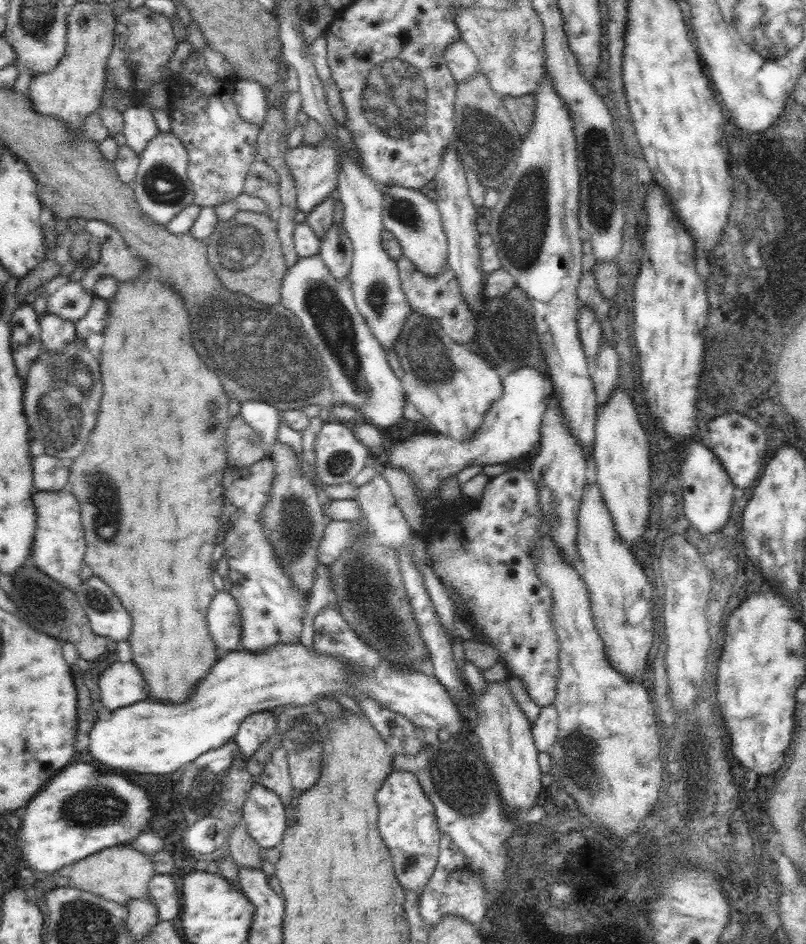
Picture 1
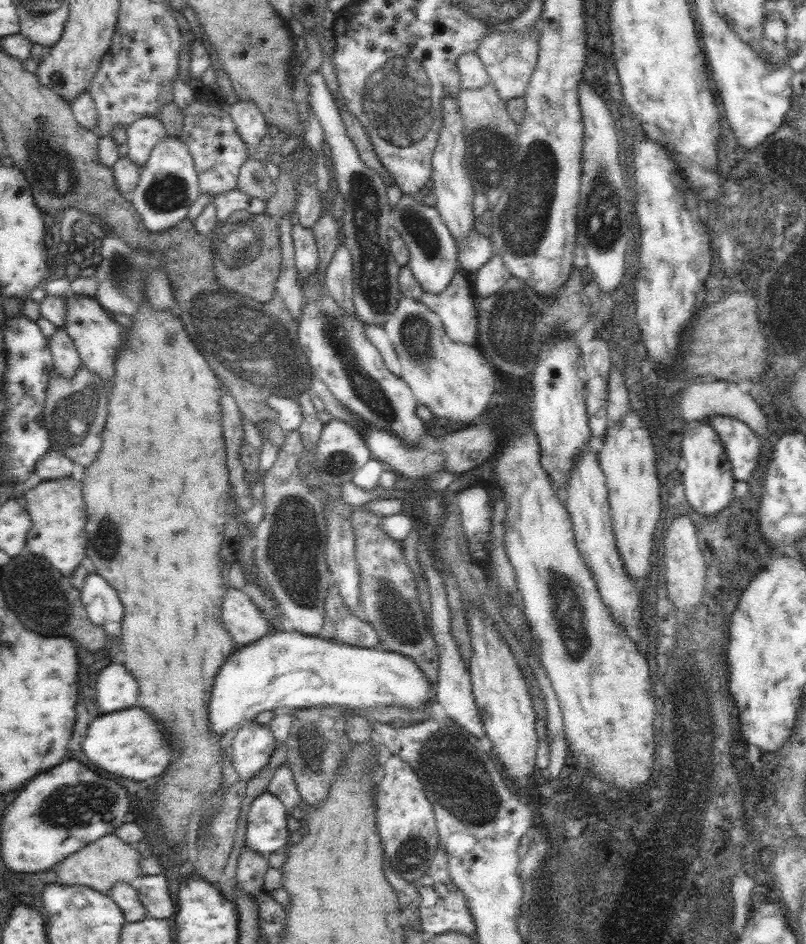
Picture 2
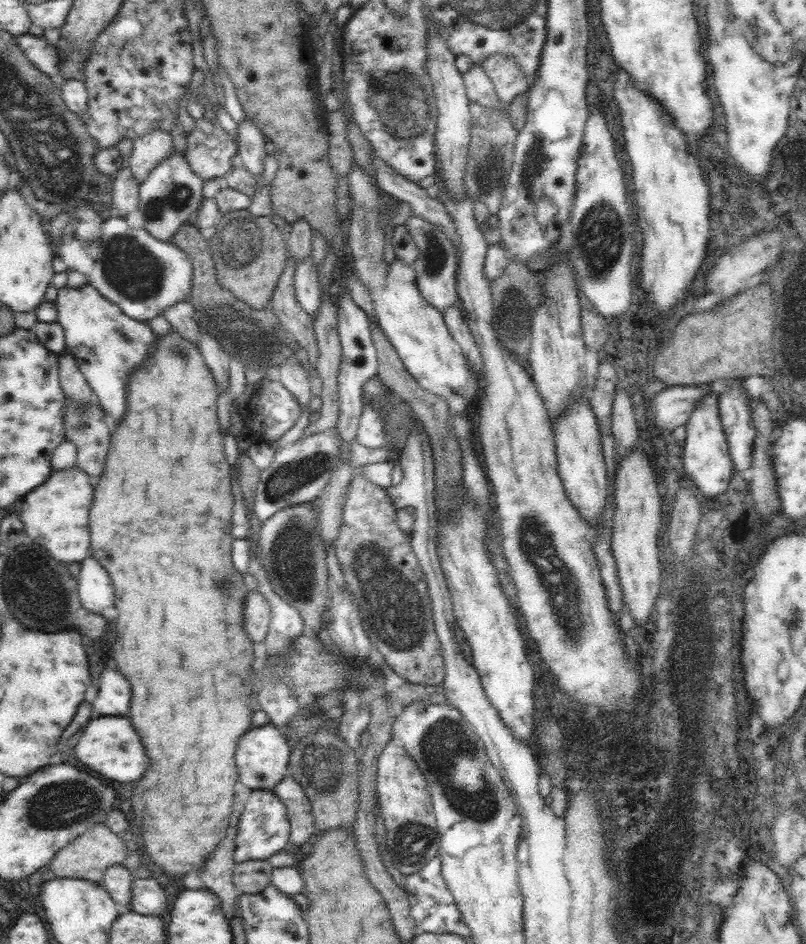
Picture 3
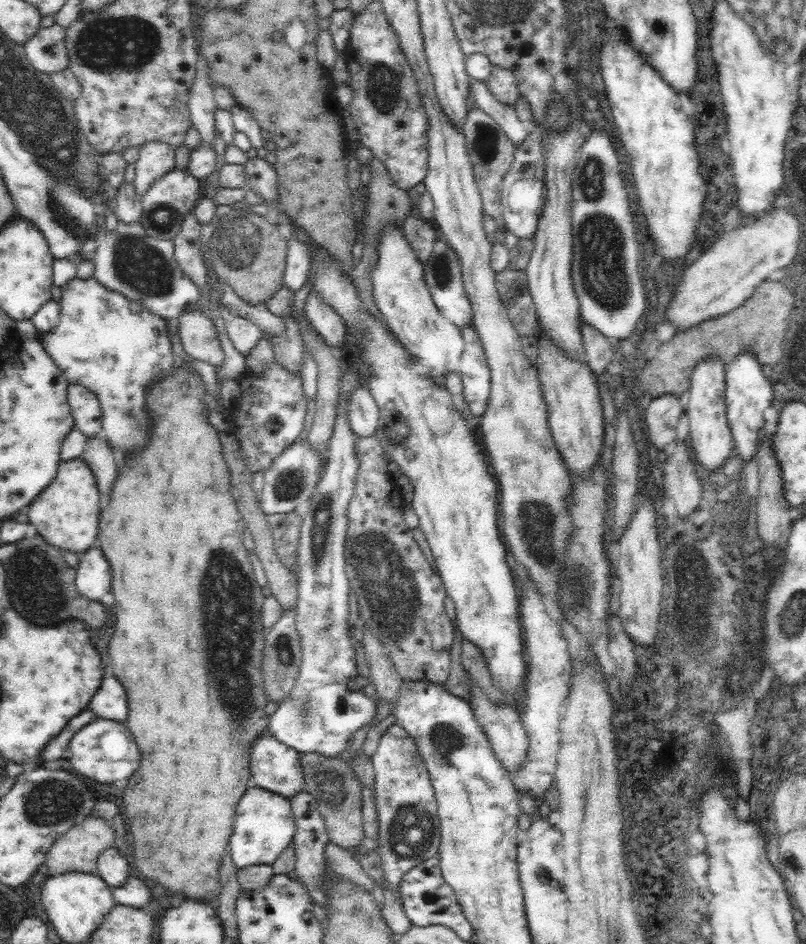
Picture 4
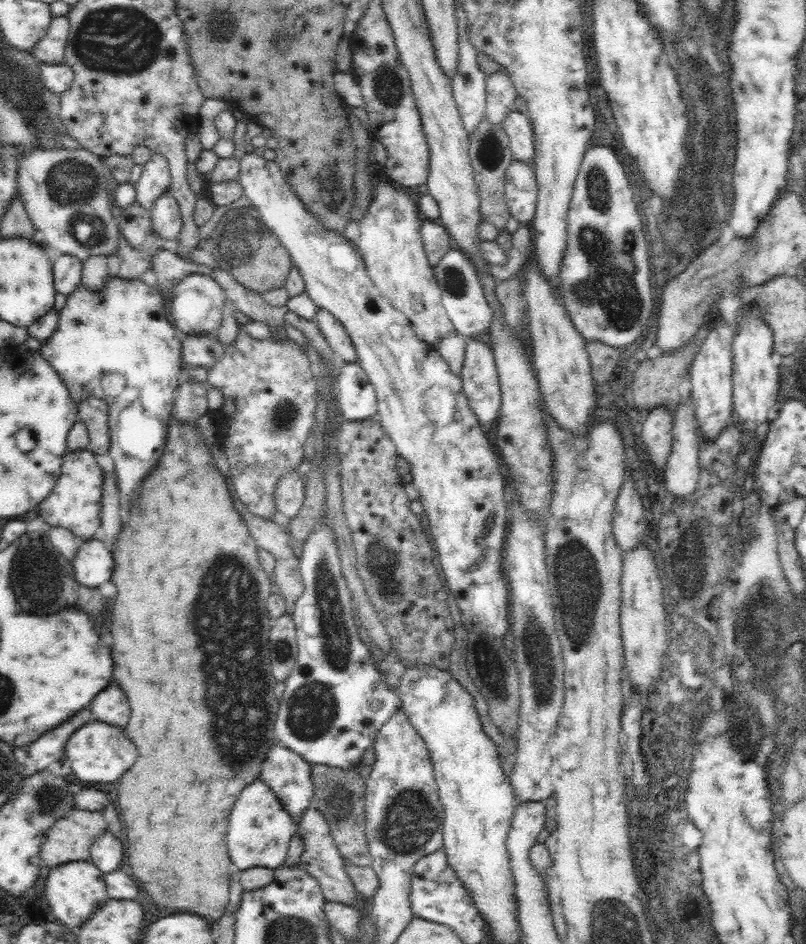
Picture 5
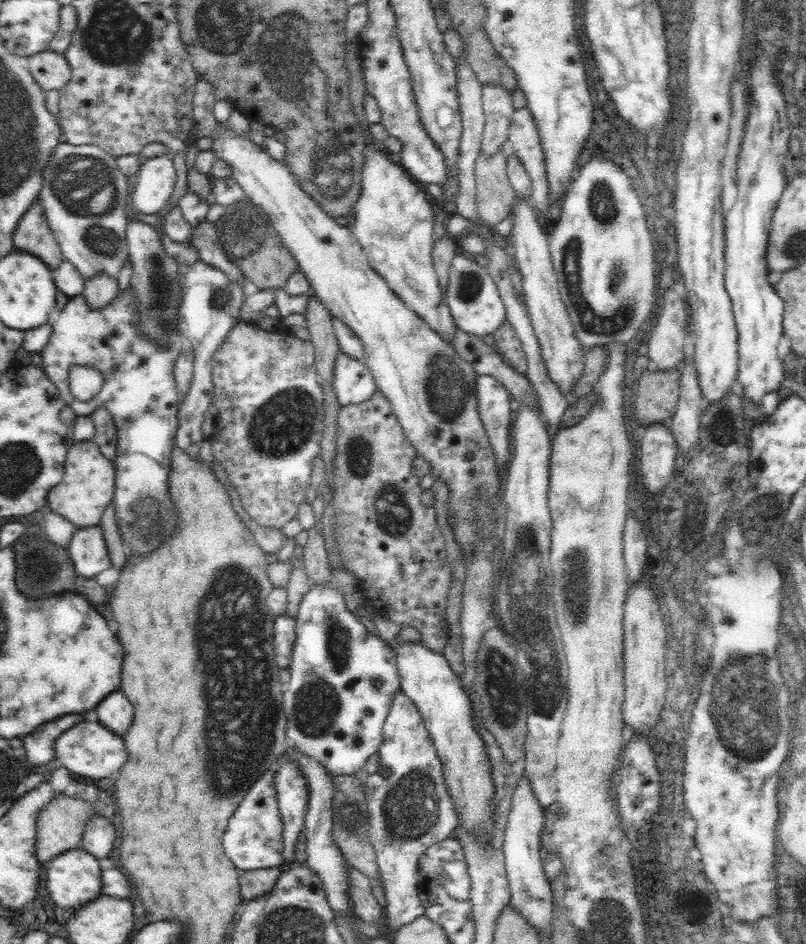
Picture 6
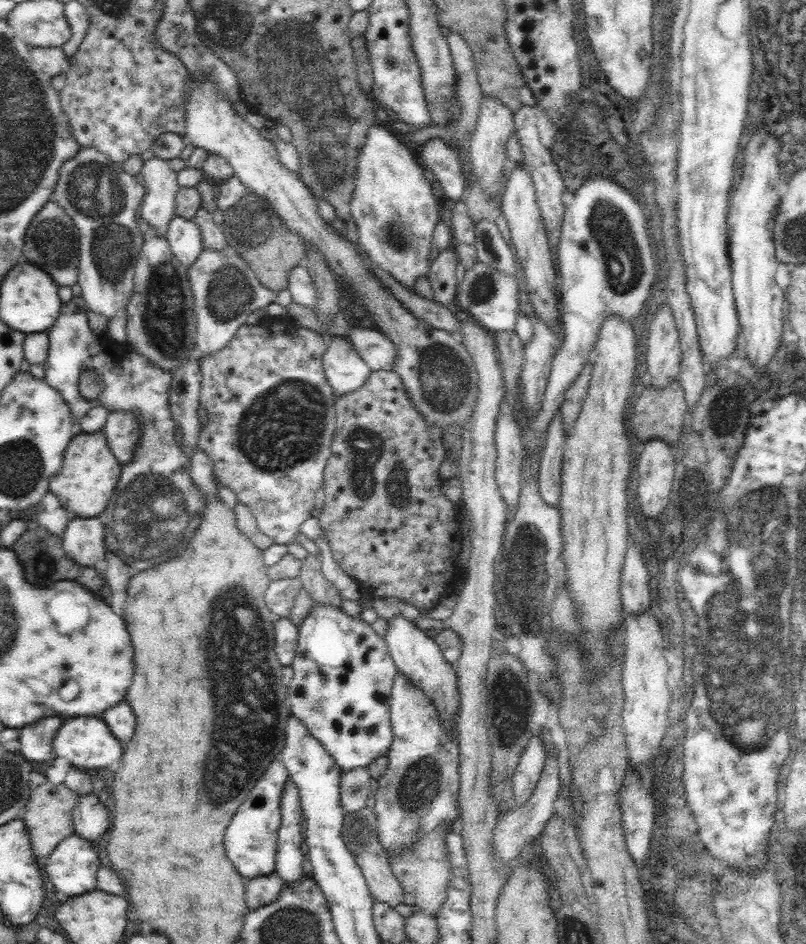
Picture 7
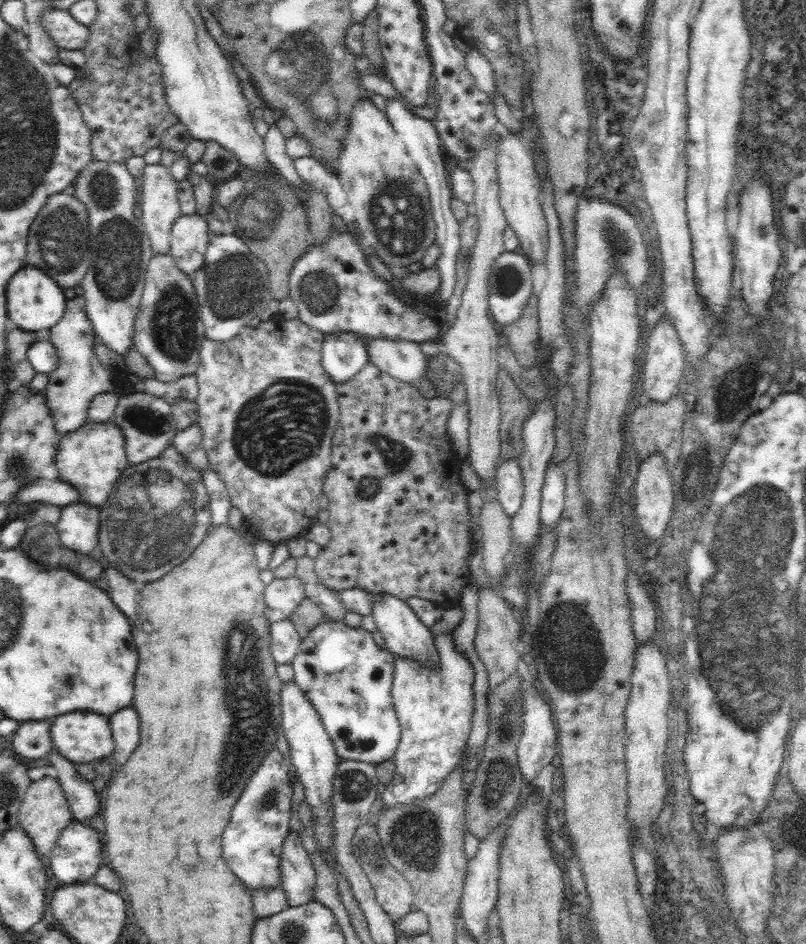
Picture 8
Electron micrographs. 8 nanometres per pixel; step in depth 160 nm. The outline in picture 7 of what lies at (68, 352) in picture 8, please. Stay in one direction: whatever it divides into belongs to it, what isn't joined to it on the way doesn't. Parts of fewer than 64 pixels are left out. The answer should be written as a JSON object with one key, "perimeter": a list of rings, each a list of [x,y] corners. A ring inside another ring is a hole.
{"perimeter":[[[74,295],[71,301],[62,303],[56,322],[47,328],[49,351],[48,358],[43,364],[45,381],[59,392],[70,407],[74,434],[81,432],[80,421],[97,404],[103,404],[110,411],[131,410],[139,419],[141,435],[136,443],[133,459],[123,465],[121,477],[116,483],[115,494],[111,496],[106,510],[98,516],[101,521],[106,523],[107,552],[116,553],[116,556],[119,556],[124,564],[128,564],[130,574],[134,576],[140,570],[158,566],[160,562],[166,562],[168,558],[178,556],[186,548],[204,516],[207,497],[193,483],[190,470],[191,457],[186,456],[175,441],[174,426],[177,423],[172,416],[168,402],[173,372],[161,369],[151,363],[128,340],[117,343],[109,340],[105,335],[100,337],[95,335],[88,322],[87,309],[87,304],[82,296]],[[88,369],[96,370],[105,380],[105,389],[96,401],[84,399],[78,388],[80,375]]]}

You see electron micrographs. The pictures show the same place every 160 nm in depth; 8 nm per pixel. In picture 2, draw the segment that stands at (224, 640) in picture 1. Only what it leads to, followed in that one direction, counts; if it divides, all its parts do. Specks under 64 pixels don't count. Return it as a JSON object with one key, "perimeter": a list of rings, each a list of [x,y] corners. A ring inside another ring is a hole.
{"perimeter":[[[228,587],[224,604],[222,604],[221,619],[228,633],[232,635],[236,649],[244,648],[272,632],[262,611],[252,603],[252,599],[248,597],[244,589]]]}

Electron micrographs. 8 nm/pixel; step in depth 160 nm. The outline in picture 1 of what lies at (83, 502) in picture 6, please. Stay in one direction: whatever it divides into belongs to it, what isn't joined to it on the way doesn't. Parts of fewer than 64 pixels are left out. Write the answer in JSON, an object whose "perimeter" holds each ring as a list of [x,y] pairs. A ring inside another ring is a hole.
{"perimeter":[[[70,488],[33,491],[33,503],[37,514],[37,527],[31,554],[34,564],[62,586],[76,590],[81,585],[80,568],[84,563],[84,532],[80,524],[80,506]]]}

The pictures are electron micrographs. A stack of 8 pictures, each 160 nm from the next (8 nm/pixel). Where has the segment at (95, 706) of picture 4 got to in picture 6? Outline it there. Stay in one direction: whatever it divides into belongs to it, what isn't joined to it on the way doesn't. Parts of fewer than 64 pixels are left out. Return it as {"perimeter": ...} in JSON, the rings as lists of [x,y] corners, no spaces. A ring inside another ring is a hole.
{"perimeter":[[[112,692],[112,696],[106,696],[98,704],[96,712],[100,722],[118,736],[126,734],[126,730],[132,724],[132,704],[126,700],[122,692]]]}

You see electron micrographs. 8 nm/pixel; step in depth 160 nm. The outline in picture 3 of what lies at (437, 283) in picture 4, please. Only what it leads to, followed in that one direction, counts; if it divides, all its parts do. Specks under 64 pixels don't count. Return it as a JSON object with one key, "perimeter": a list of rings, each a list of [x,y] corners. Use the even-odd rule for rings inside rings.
{"perimeter":[[[412,214],[411,218],[405,222],[405,225],[409,228],[418,247],[418,256],[412,267],[416,276],[416,285],[421,295],[440,312],[444,312],[452,305],[458,305],[458,302],[460,302],[457,293],[458,248],[441,228],[421,216]]]}

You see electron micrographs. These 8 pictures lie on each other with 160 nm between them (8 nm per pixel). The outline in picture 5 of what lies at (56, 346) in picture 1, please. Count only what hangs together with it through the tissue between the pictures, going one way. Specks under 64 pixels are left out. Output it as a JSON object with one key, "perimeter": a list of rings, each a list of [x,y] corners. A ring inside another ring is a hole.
{"perimeter":[[[88,396],[77,405],[78,418],[87,428],[89,441],[87,449],[95,454],[106,454],[109,451],[109,406],[104,400]]]}

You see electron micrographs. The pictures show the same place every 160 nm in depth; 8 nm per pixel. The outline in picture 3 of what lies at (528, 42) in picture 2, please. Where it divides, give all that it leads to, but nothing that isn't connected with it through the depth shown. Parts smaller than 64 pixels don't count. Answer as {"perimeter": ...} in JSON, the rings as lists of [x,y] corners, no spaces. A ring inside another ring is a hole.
{"perimeter":[[[496,53],[484,59],[481,65],[491,78],[499,100],[504,104],[510,104],[519,94],[529,90],[524,71],[512,55]]]}

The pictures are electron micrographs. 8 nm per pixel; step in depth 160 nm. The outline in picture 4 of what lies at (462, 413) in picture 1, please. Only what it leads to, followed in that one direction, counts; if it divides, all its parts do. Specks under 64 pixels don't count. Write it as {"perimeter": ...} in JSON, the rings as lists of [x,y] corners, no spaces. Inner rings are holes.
{"perimeter":[[[389,224],[376,248],[376,265],[372,273],[373,295],[383,320],[397,336],[404,349],[418,364],[434,375],[458,372],[464,341],[458,328],[434,304],[424,281],[424,267],[403,233],[400,224]]]}

